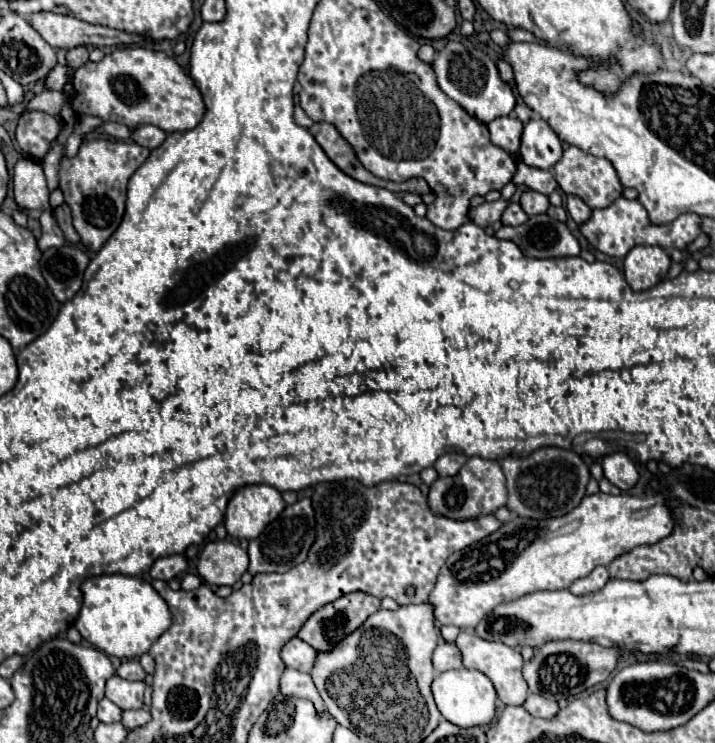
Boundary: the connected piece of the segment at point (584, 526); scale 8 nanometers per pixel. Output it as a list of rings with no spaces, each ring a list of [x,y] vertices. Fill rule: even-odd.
[[[594,493],[584,495],[578,507],[562,517],[550,519],[526,519],[526,517],[512,517],[508,523],[482,541],[452,553],[442,567],[436,587],[430,593],[430,603],[436,607],[436,619],[442,625],[456,625],[458,629],[474,629],[486,615],[494,611],[500,603],[510,603],[522,595],[542,591],[542,589],[568,589],[576,579],[588,575],[596,565],[608,565],[616,555],[630,551],[636,545],[656,543],[672,533],[674,519],[672,511],[666,505],[664,495],[650,495],[650,497],[632,497],[626,493],[620,495],[606,495]]]

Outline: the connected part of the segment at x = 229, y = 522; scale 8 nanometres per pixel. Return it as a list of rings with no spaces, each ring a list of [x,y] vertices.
[[[244,485],[228,501],[224,527],[234,539],[254,539],[284,511],[286,503],[270,485]]]

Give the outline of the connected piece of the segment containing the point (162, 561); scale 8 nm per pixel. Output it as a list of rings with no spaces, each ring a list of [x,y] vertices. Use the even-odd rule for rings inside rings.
[[[168,555],[168,557],[160,557],[156,559],[156,563],[150,569],[150,577],[152,579],[162,579],[162,581],[170,581],[176,575],[186,573],[186,559],[182,555]]]

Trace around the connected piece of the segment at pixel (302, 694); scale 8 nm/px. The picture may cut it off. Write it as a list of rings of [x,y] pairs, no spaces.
[[[286,669],[282,679],[280,679],[280,693],[284,697],[300,697],[300,699],[308,699],[316,705],[316,711],[318,715],[326,713],[326,707],[324,707],[324,701],[320,697],[320,693],[316,691],[314,683],[312,683],[312,677],[308,673],[302,673],[302,671],[292,671],[292,669]]]

